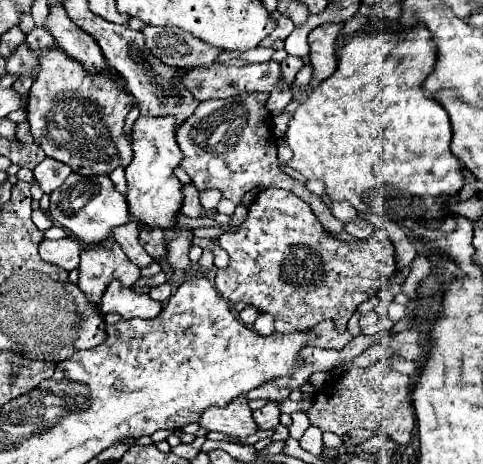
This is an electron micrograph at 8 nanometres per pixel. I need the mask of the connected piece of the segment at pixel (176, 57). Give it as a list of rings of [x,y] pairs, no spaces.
[[[144,27],[140,29],[140,33],[146,39],[146,47],[164,63],[164,65],[172,65],[172,67],[208,67],[214,63],[216,55],[220,53],[220,49],[192,37],[190,33],[176,29],[176,27]]]

